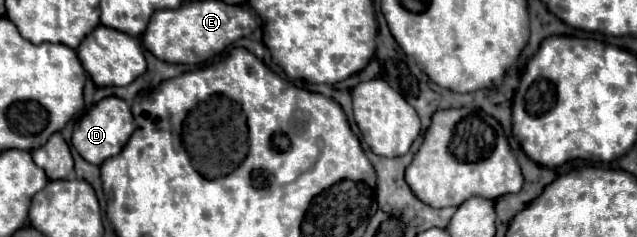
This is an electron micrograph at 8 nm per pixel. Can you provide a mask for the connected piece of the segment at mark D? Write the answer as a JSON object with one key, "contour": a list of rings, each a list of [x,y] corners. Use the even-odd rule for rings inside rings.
{"contour":[[[104,97],[88,113],[84,113],[82,119],[76,121],[72,145],[88,163],[100,165],[102,161],[116,155],[126,145],[132,131],[134,131],[134,121],[132,121],[132,113],[130,113],[128,103],[120,97]]]}

